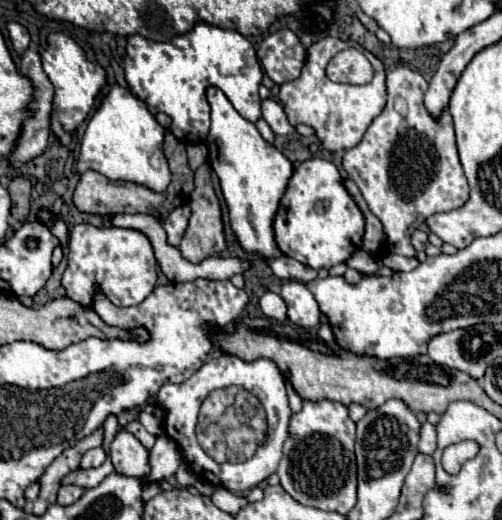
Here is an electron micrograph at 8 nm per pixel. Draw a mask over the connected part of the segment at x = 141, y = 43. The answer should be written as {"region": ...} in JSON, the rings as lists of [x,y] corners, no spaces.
{"region":[[[198,21],[188,33],[166,43],[150,41],[142,35],[130,35],[126,39],[124,75],[132,93],[142,99],[152,113],[166,113],[172,117],[172,133],[184,143],[202,143],[209,133],[210,108],[206,105],[204,93],[210,85],[221,89],[248,121],[254,123],[262,117],[262,99],[258,92],[262,83],[262,69],[256,50],[244,35],[234,29],[220,29],[216,25]]]}

